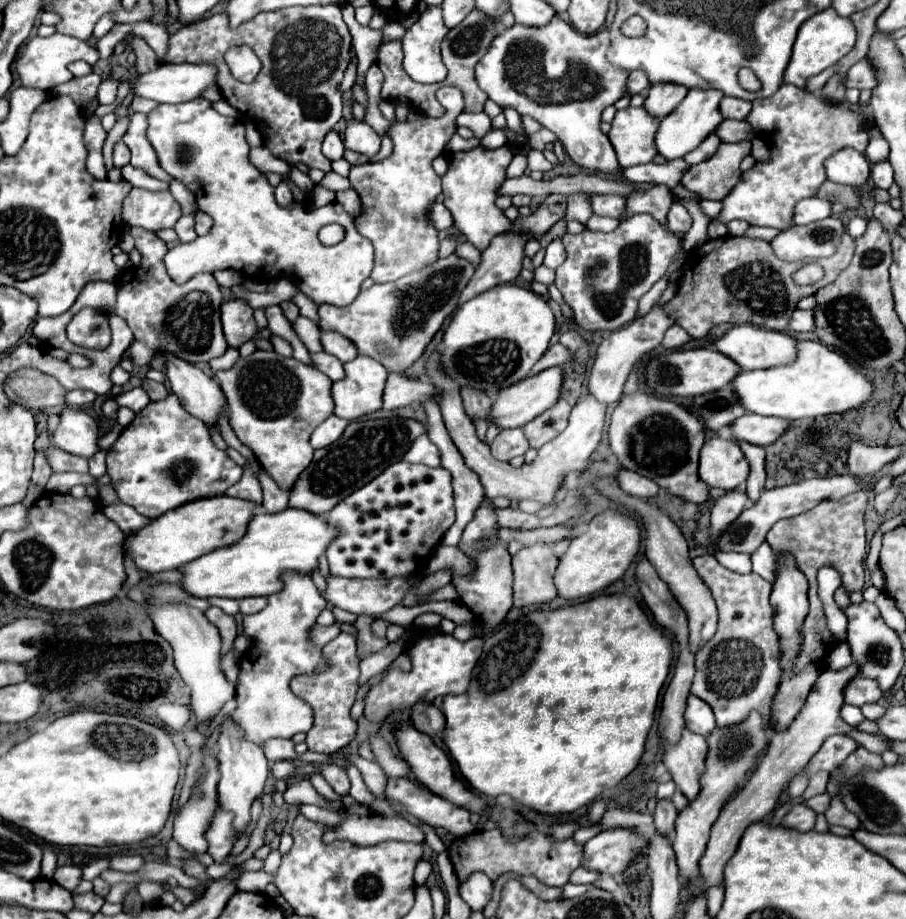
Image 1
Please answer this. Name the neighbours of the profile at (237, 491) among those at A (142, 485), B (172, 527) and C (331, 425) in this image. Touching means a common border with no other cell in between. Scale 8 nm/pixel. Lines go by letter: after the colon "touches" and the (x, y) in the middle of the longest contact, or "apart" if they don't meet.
A: touches (241, 474)
B: touches (243, 499)
C: apart

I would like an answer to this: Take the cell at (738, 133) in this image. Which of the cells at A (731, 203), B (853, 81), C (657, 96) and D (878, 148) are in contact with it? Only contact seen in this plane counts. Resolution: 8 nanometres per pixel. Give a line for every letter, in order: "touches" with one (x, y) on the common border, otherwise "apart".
A: touches (751, 126)
B: apart
C: apart
D: apart

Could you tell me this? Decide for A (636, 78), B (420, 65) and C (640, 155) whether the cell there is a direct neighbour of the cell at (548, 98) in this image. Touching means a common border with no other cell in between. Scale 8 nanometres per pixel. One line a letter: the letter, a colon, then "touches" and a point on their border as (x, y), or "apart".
A: touches (625, 84)
B: apart
C: touches (614, 151)

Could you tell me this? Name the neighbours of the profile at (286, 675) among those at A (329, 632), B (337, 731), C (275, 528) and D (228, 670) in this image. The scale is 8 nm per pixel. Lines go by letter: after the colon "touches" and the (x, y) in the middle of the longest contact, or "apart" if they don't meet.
A: touches (310, 638)
B: touches (301, 697)
C: touches (282, 579)
D: touches (238, 674)

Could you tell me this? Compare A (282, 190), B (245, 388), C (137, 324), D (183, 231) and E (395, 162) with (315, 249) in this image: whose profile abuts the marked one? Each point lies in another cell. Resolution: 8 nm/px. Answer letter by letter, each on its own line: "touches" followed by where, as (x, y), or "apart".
A: touches (280, 203)
B: apart
C: touches (171, 278)
D: touches (188, 241)
E: touches (369, 241)

